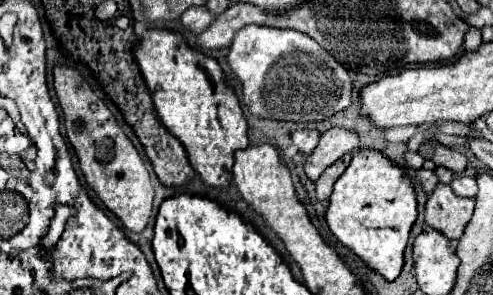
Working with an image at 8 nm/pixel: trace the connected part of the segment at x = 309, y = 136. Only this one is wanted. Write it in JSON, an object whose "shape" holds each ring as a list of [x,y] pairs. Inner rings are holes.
{"shape":[[[300,129],[292,133],[292,143],[298,147],[302,155],[310,155],[312,149],[318,145],[318,139],[320,139],[320,133],[312,129]]]}

